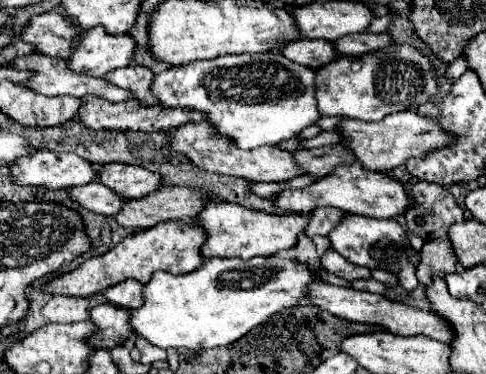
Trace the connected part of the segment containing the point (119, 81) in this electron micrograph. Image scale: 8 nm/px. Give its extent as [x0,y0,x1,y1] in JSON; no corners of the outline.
[105,64,157,106]

